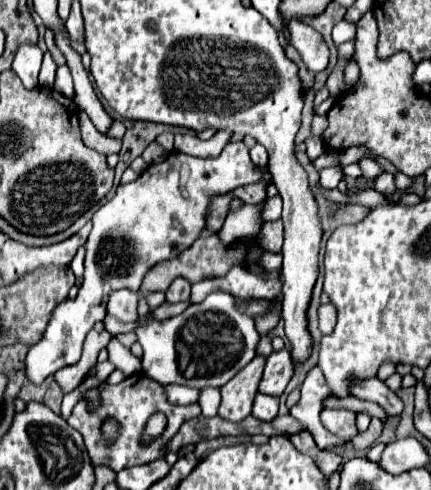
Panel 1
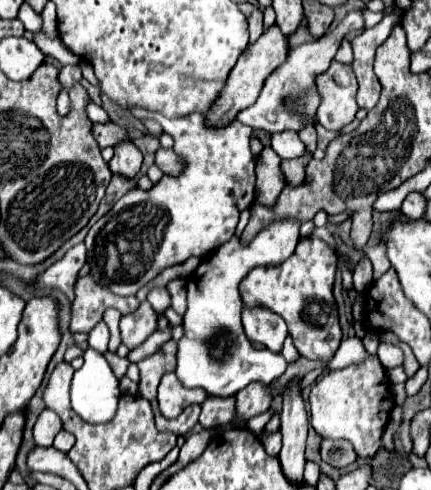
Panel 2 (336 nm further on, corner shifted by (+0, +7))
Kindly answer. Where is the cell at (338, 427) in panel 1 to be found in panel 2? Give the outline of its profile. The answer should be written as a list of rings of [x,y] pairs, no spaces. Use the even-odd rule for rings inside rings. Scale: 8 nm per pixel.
[[[369,356],[359,364],[327,372],[319,382],[311,386],[309,392],[309,414],[315,432],[321,438],[349,440],[359,458],[373,458],[383,446],[381,436],[393,406],[395,400],[389,390],[387,370],[377,356]]]

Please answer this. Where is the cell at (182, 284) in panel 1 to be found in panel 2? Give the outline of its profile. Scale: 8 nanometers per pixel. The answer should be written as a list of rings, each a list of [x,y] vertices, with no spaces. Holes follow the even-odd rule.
[[[141,302],[141,306],[135,312],[125,314],[121,318],[119,330],[121,330],[121,342],[129,350],[133,350],[141,346],[157,330],[157,312],[151,308],[149,302]]]

